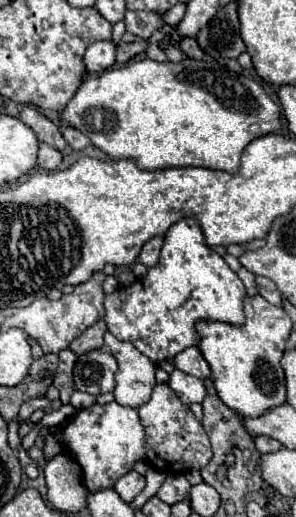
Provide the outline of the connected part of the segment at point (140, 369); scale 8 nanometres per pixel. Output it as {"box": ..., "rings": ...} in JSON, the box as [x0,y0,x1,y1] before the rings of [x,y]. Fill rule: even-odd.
{"box":[104,332,156,408],"rings":[[[106,332],[104,336],[104,344],[118,360],[118,372],[114,376],[116,402],[132,408],[138,408],[144,402],[148,402],[152,388],[156,384],[156,366],[132,342],[122,342],[114,338],[110,332]]]}

